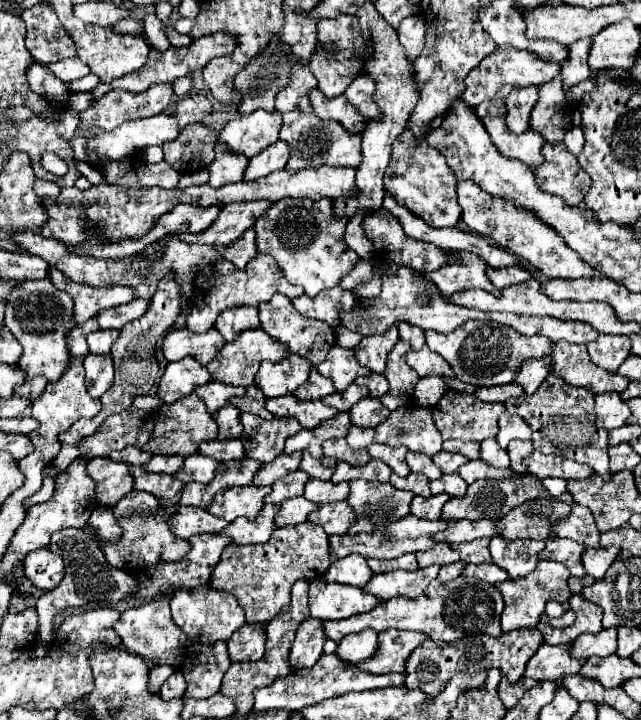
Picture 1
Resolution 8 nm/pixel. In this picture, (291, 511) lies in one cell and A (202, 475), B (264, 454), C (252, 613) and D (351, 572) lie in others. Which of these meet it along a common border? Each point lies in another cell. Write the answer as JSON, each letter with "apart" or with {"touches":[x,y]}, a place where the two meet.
{"A":"apart","B":"apart","C":{"touches":[292,525]},"D":"apart"}

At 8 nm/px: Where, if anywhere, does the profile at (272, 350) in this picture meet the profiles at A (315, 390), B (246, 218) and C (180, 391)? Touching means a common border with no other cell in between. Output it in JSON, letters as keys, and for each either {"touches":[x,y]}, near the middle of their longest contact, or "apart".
{"A":"apart","B":"apart","C":{"touches":[209,371]}}

